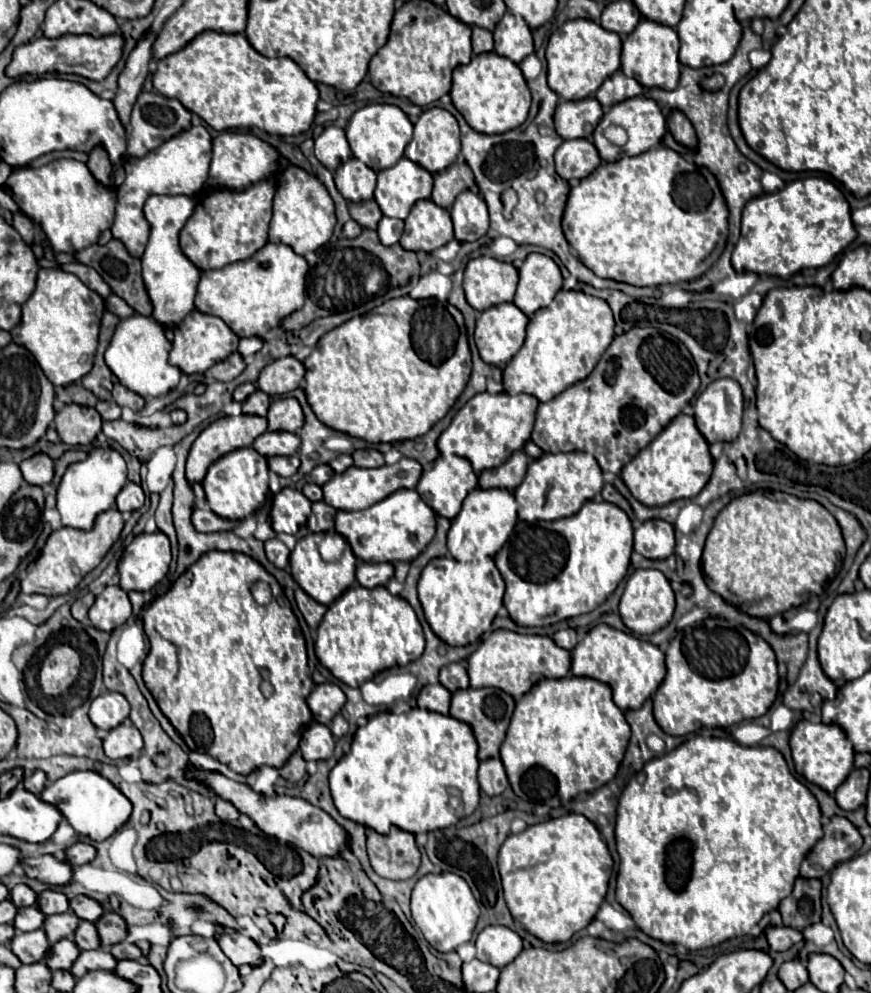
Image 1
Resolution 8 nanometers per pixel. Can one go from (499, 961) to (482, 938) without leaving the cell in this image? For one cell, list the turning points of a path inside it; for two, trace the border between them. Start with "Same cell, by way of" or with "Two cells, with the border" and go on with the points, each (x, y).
Same cell, by way of (494, 950)

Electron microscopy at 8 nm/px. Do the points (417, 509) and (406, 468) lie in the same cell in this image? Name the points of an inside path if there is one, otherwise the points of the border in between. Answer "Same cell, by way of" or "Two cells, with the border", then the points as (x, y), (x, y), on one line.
Two cells, with the border (338, 510), (362, 511), (372, 507), (375, 503), (379, 503), (379, 501), (383, 501), (385, 497), (399, 489), (416, 490)

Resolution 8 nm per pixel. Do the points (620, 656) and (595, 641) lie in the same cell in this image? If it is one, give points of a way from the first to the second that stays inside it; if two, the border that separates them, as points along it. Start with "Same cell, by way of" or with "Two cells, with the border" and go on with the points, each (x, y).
Same cell, by way of (608, 644)

